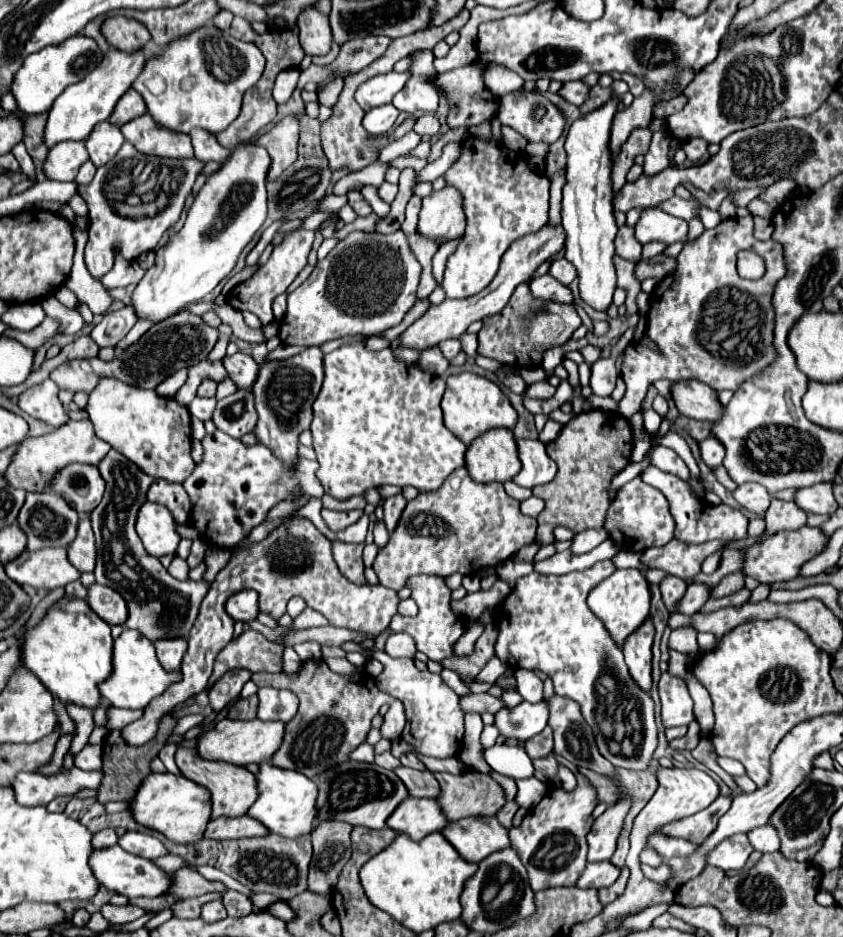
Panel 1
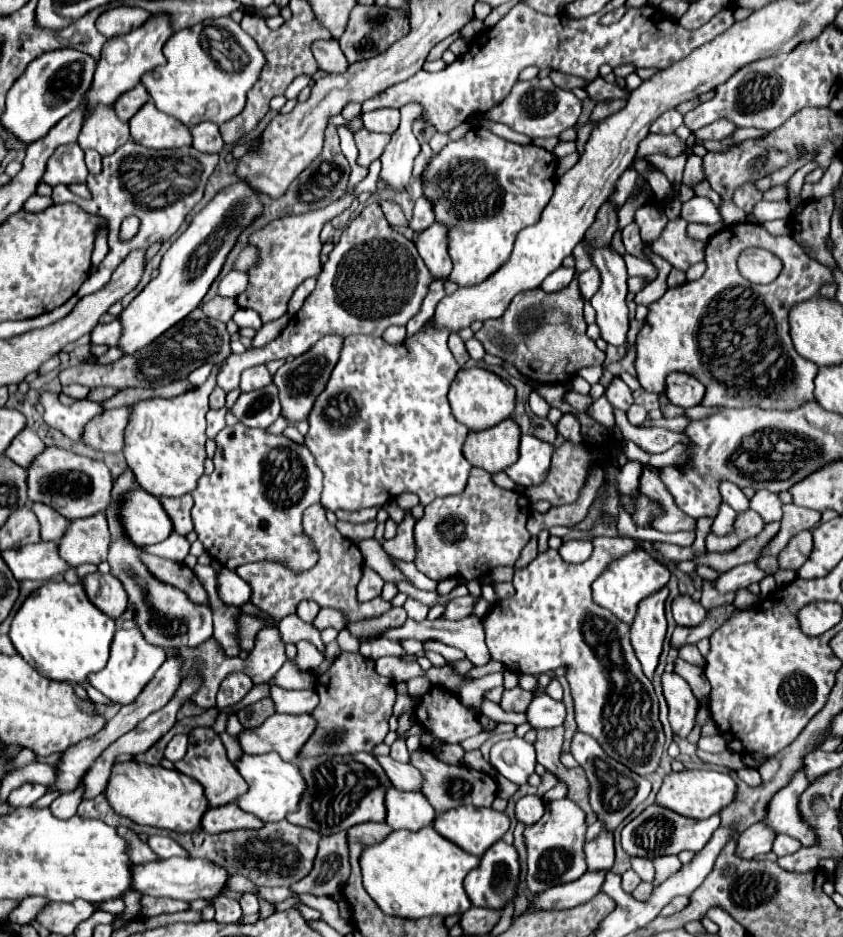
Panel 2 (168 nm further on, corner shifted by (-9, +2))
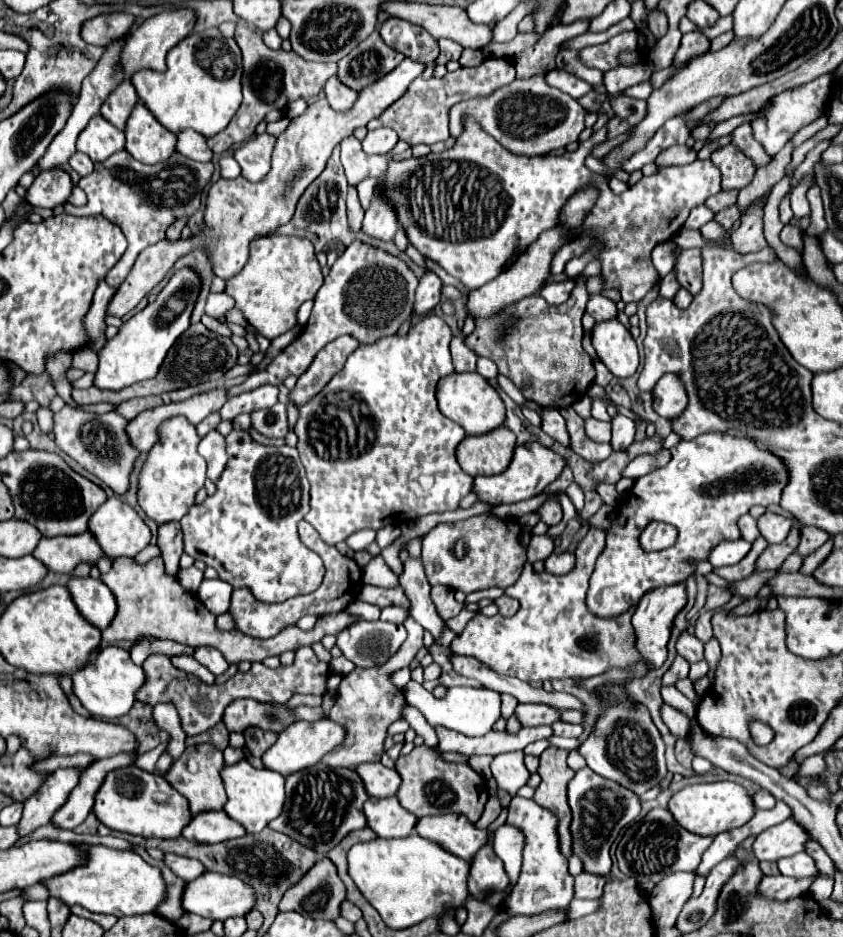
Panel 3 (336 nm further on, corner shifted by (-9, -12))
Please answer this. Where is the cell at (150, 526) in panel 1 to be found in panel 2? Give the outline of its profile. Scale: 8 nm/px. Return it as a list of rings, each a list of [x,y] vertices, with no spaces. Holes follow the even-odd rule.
[[[139,487],[127,495],[121,517],[127,535],[137,545],[155,545],[173,533],[171,519],[167,517],[159,499],[151,497],[151,493]]]

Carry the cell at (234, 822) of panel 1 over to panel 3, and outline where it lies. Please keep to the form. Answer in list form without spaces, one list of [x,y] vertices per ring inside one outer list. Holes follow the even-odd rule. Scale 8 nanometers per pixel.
[[[203,811],[203,815],[195,815],[191,819],[191,823],[181,831],[181,835],[187,841],[213,845],[245,835],[245,829],[231,817],[227,817],[225,811]]]

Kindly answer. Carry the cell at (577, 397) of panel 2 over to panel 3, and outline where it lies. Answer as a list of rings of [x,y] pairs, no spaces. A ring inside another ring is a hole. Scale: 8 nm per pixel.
[[[591,417],[585,421],[585,433],[595,443],[609,443],[611,441],[611,423],[603,423],[603,421],[597,421]]]

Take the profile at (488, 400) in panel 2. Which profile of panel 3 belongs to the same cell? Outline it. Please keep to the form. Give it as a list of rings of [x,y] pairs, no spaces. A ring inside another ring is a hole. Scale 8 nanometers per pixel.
[[[451,373],[437,383],[439,411],[451,421],[459,423],[467,435],[483,435],[503,425],[505,405],[499,393],[479,373]]]

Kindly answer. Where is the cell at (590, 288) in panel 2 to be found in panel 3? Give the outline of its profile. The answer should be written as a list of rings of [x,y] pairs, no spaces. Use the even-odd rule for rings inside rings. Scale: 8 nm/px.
[[[591,295],[589,303],[587,303],[587,313],[593,315],[593,319],[597,323],[603,323],[607,319],[615,319],[617,317],[617,307],[611,299],[603,297],[603,295]]]

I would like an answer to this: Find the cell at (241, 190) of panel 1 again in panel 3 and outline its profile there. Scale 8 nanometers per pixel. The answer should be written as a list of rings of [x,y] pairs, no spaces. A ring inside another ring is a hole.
[[[181,269],[177,271],[165,289],[157,295],[153,303],[149,303],[143,311],[135,313],[119,333],[109,339],[101,349],[99,349],[99,367],[95,371],[93,385],[103,391],[121,391],[133,383],[153,379],[175,343],[175,339],[189,327],[189,317],[191,309],[195,305],[199,293],[199,277],[193,269]]]

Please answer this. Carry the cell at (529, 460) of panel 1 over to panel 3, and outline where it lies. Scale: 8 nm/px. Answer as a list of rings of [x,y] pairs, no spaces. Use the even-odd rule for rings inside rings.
[[[525,443],[525,445],[515,447],[513,459],[505,471],[501,471],[499,475],[491,475],[491,477],[481,477],[481,475],[475,477],[471,489],[477,495],[477,501],[489,503],[489,505],[517,503],[517,501],[525,501],[525,499],[531,499],[531,497],[543,493],[545,487],[561,475],[563,467],[565,467],[565,459],[559,453],[547,449],[539,443]]]

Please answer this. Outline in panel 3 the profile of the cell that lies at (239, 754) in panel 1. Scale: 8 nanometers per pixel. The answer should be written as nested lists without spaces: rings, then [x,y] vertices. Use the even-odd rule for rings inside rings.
[[[319,719],[315,723],[307,723],[307,721],[297,721],[295,725],[291,725],[287,731],[283,731],[277,739],[277,743],[265,751],[263,755],[263,763],[271,769],[281,773],[283,777],[297,773],[301,769],[307,769],[311,765],[315,765],[317,761],[321,761],[321,757],[329,751],[333,751],[335,747],[339,747],[345,739],[345,729],[343,725],[331,721],[331,719]]]

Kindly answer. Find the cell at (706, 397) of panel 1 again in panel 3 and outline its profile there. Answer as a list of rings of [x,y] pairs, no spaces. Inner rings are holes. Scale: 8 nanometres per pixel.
[[[663,375],[653,387],[653,409],[665,417],[675,419],[687,407],[687,393],[677,375]]]

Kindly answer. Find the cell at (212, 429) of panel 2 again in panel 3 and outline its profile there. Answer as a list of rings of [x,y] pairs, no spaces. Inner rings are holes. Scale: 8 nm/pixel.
[[[219,431],[207,433],[199,443],[199,453],[207,461],[207,479],[217,483],[219,475],[223,473],[223,469],[227,465],[225,437]]]

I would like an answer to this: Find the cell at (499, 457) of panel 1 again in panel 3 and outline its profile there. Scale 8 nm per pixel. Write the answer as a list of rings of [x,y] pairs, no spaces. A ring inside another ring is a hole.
[[[497,427],[491,433],[467,435],[455,449],[461,469],[473,477],[501,473],[513,455],[515,435],[505,427]]]

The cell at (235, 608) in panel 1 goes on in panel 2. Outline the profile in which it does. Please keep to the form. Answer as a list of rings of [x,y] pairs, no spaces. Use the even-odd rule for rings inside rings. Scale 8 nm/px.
[[[223,567],[217,573],[217,577],[219,577],[219,597],[227,605],[241,607],[251,601],[251,585],[247,585],[247,581],[243,581],[235,571]]]

